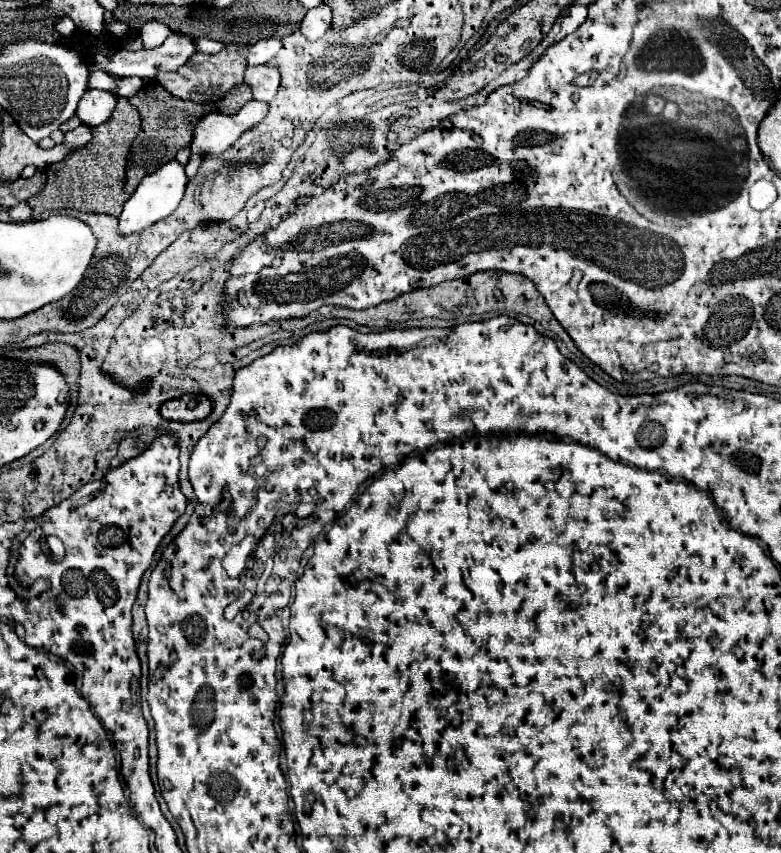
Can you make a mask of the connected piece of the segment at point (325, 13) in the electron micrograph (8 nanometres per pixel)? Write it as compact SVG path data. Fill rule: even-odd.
M322 3L306 13L306 17L300 23L300 31L308 41L318 41L330 29L330 23L332 23L330 7Z

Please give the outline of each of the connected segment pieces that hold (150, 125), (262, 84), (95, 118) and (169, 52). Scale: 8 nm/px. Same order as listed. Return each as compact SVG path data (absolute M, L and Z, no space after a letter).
M148 83L144 85L134 97L130 97L130 103L140 111L142 115L142 131L134 139L128 155L128 169L126 169L126 191L132 193L142 177L150 175L152 171L160 169L160 165L166 165L168 161L176 159L176 153L192 143L194 127L202 117L206 117L212 111L218 111L214 103L192 103L172 97L162 85Z
M266 65L246 67L244 83L252 89L254 99L270 101L276 95L276 91L278 91L280 75L278 75L278 71L274 67L266 67Z
M90 89L80 99L76 115L80 117L80 121L84 125L96 127L96 125L102 125L104 121L108 121L112 117L114 107L116 107L116 97L110 91Z
M172 33L160 47L154 49L142 49L142 51L128 51L128 49L120 49L116 51L116 55L112 57L104 57L104 55L96 55L94 63L88 67L90 71L104 71L104 73L114 73L114 75L124 75L124 77L150 77L154 79L160 71L176 71L178 67L182 67L194 53L198 51L196 41L188 35L182 33Z

